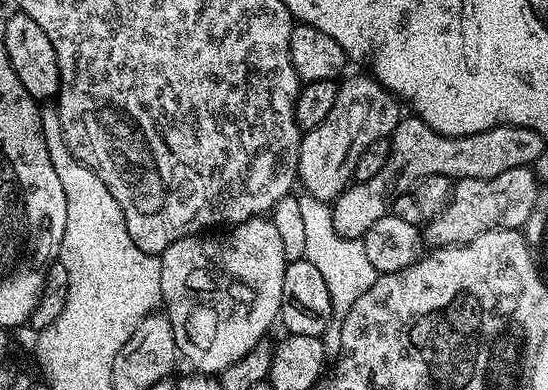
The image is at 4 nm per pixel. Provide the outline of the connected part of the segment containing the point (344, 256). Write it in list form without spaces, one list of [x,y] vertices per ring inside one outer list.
[[[307,193],[301,194],[298,202],[305,232],[304,259],[319,269],[332,300],[333,315],[321,339],[327,360],[333,361],[340,353],[340,331],[348,311],[352,309],[352,304],[356,303],[356,300],[372,287],[378,274],[369,262],[368,255],[365,254],[362,241],[360,239],[350,240],[336,231],[332,224],[331,206],[327,202],[320,201]]]

